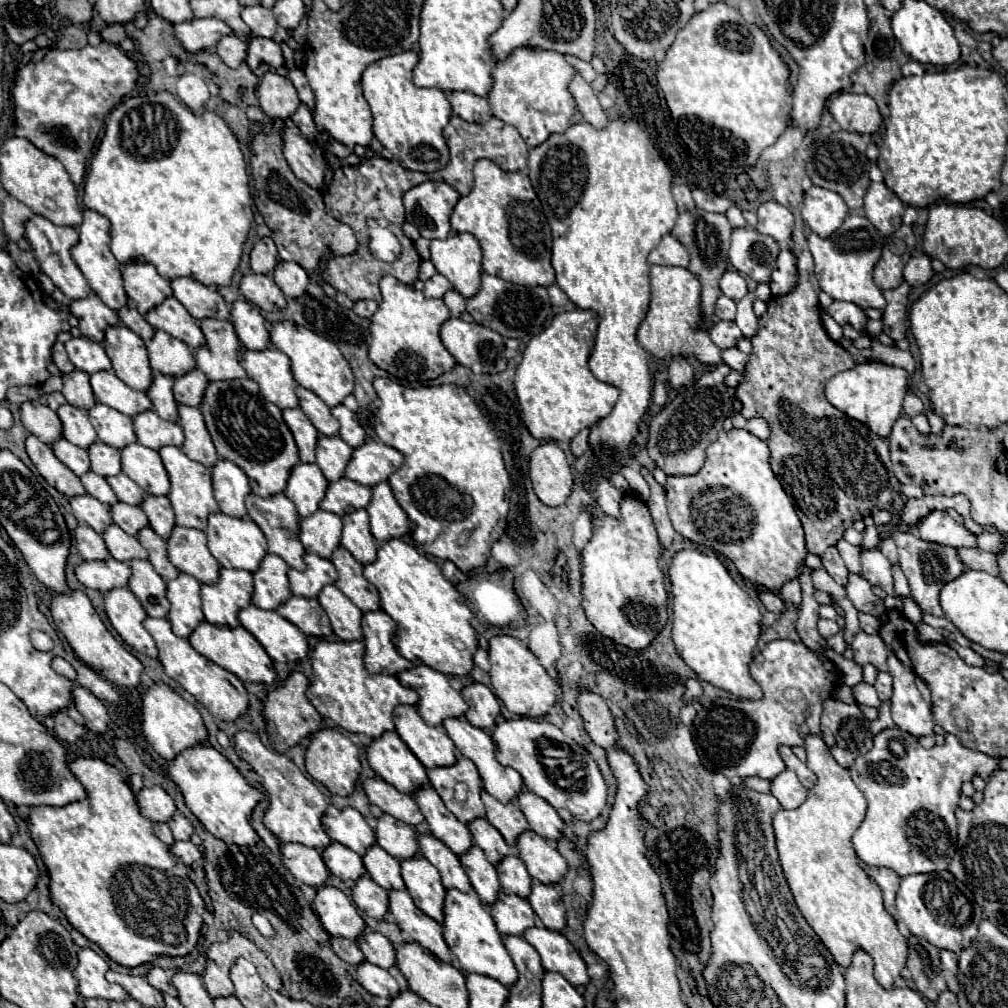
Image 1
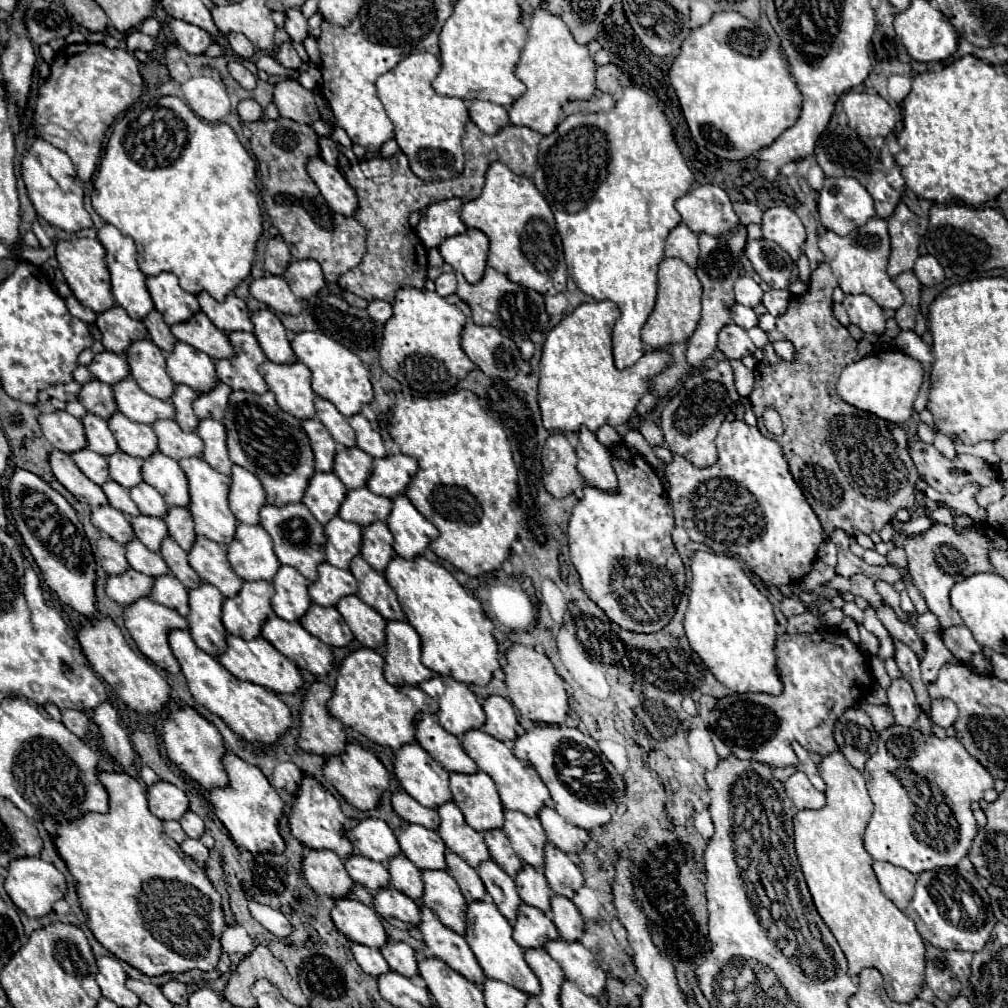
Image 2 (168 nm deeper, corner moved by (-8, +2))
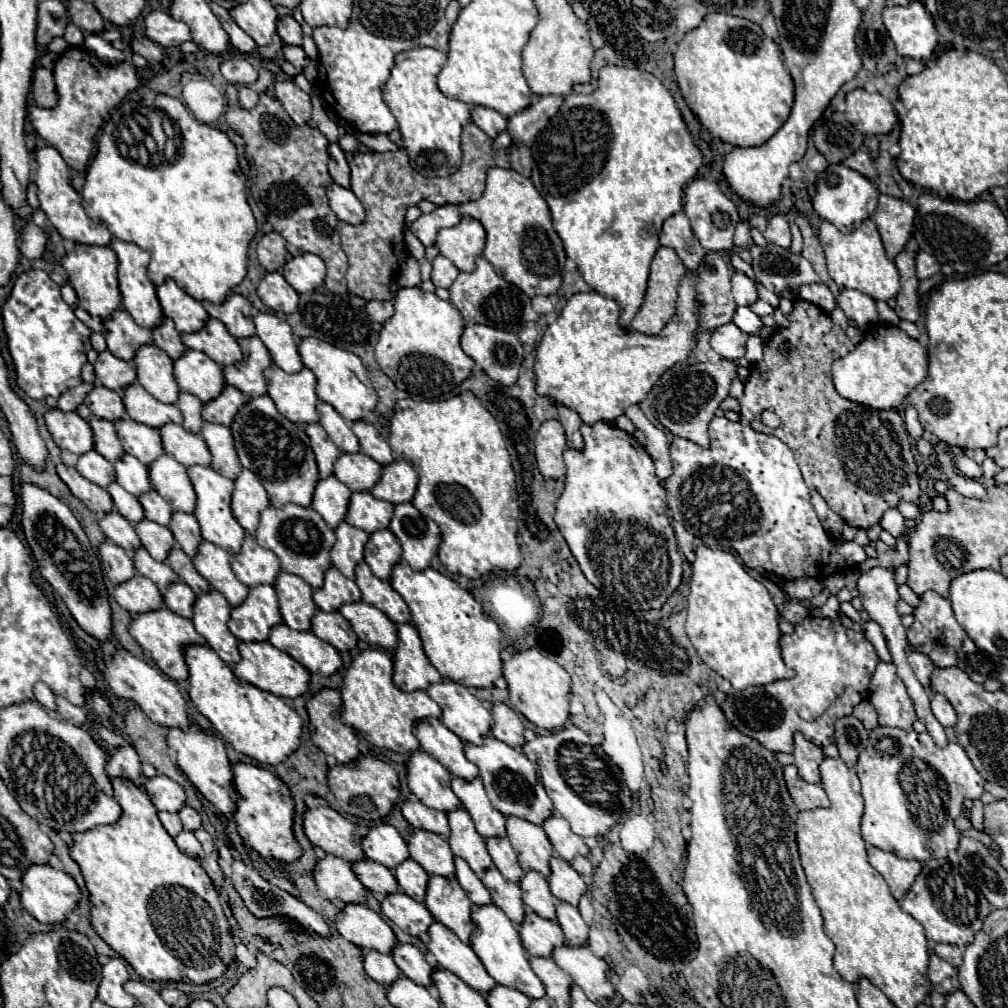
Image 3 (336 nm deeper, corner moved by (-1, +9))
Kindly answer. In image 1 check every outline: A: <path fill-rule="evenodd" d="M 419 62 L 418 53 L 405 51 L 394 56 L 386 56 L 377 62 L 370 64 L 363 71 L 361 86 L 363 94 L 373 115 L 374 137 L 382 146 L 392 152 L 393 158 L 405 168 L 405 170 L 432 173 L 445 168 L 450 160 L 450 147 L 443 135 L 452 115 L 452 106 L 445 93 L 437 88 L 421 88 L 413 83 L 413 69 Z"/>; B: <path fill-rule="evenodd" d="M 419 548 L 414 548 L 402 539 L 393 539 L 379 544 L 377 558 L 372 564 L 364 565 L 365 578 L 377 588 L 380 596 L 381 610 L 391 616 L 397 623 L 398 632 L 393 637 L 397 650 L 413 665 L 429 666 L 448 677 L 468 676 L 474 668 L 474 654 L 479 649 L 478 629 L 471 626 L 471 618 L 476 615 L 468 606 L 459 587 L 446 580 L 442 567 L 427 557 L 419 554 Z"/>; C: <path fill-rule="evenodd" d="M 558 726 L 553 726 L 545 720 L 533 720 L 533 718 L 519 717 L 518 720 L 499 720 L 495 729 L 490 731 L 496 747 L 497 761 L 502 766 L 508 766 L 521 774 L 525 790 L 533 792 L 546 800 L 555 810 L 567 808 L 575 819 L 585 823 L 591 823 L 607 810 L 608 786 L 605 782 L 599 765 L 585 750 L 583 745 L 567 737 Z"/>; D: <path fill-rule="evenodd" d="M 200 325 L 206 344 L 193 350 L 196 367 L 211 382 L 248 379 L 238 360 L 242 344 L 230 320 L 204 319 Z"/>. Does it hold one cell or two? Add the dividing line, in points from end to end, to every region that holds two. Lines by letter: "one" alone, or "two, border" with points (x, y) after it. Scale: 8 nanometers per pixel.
A: one
B: one
C: one
D: one

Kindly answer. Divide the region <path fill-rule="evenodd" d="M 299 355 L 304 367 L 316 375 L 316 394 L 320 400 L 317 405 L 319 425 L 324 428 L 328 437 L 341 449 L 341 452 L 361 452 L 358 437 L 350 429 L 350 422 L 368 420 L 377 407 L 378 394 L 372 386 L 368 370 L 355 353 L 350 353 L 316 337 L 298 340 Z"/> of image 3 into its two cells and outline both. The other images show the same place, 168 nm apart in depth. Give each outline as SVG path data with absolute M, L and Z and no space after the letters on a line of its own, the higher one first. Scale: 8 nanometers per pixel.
M306 337L298 342L299 355L304 367L310 368L316 375L316 394L319 400L332 405L346 421L368 420L369 416L366 415L374 413L379 398L360 357L316 337Z
M319 402L317 405L319 413L319 425L324 428L328 437L341 449L341 452L361 452L358 437L350 429L350 422L346 421L336 412L336 409L328 403Z

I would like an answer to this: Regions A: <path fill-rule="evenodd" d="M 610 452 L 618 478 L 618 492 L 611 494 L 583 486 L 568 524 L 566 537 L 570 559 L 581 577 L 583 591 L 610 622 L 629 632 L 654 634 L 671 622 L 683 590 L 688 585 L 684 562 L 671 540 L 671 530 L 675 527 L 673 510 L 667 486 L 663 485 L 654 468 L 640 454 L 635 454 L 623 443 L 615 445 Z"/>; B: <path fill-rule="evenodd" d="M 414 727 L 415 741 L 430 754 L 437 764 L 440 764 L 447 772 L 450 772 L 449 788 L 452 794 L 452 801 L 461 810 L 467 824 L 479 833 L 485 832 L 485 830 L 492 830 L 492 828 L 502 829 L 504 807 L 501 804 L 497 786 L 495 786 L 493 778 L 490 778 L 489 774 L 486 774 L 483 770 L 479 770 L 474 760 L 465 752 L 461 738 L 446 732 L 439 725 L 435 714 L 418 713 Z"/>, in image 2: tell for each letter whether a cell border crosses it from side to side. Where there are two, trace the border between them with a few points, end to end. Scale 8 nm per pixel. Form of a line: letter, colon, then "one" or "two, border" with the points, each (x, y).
A: one
B: two, border (477, 768), (472, 773), (456, 771), (450, 773)

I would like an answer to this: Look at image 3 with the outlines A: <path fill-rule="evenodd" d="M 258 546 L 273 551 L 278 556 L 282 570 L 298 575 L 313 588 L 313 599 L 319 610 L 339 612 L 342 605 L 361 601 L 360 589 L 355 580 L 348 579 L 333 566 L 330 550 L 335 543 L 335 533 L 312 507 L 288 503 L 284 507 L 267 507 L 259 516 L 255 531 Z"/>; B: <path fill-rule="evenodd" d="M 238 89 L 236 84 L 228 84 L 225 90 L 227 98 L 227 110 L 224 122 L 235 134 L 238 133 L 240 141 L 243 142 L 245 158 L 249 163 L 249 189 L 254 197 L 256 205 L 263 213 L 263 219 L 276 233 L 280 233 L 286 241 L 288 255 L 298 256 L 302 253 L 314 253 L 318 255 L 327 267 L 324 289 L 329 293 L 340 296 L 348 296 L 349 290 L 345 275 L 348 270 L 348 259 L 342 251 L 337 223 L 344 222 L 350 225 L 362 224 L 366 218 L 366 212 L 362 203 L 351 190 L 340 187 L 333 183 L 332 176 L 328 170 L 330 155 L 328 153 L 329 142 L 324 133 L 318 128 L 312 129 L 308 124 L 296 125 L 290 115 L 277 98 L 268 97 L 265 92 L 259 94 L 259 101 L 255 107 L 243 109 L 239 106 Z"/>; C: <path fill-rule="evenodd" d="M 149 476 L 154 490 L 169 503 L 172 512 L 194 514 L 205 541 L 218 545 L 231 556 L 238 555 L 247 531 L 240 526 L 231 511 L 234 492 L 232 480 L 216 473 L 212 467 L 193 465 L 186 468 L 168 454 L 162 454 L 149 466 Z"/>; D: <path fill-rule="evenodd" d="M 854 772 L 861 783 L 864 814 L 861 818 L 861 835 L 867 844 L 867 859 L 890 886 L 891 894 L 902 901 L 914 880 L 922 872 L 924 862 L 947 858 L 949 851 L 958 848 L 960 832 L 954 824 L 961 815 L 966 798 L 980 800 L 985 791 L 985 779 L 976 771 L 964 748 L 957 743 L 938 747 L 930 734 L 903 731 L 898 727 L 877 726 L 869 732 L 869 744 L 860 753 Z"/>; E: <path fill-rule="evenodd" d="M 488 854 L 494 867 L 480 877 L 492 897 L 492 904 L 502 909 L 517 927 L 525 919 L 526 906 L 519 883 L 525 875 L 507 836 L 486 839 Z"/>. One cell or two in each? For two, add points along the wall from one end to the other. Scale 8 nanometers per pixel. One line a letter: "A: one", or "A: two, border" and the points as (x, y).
A: two, border (333, 566), (323, 575), (322, 585), (313, 590)
B: two, border (333, 184), (326, 189), (326, 195), (329, 207), (339, 221)
C: two, border (187, 468), (186, 471), (193, 486), (195, 496), (193, 513)
D: two, border (867, 844), (877, 846), (883, 850), (889, 850), (903, 858), (916, 858), (923, 862)
E: two, border (494, 866), (508, 880), (518, 884)

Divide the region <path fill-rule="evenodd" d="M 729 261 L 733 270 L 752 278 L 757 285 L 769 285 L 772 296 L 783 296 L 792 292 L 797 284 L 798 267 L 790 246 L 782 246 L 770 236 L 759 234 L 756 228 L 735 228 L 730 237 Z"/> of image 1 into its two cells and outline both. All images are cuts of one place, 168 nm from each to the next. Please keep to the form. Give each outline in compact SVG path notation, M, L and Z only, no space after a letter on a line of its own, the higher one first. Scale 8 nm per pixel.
M735 228L728 253L731 268L752 278L757 285L768 285L782 248L770 236L759 234L756 228Z
M783 246L772 272L771 282L768 284L772 296L783 296L792 292L797 284L797 276L796 257L790 246Z

